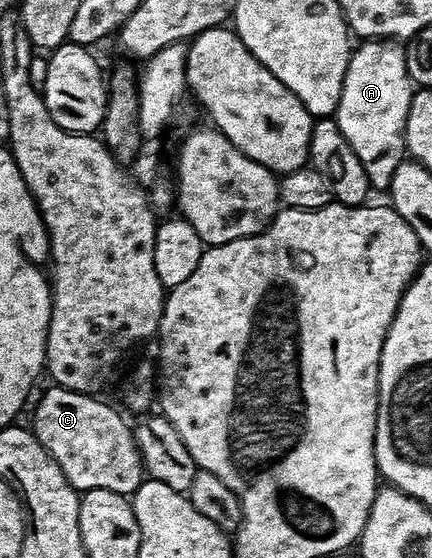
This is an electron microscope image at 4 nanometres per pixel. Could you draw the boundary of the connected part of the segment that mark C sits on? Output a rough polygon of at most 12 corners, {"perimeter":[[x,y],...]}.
{"perimeter":[[50,386],[34,437],[81,494],[142,487],[133,427]]}

